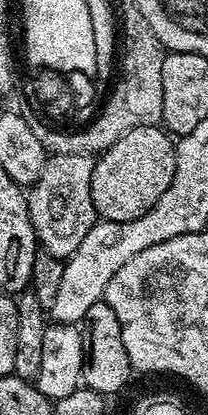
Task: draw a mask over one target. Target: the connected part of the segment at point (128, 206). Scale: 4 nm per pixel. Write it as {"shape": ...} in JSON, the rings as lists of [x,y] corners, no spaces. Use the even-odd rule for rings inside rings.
{"shape":[[[160,126],[134,128],[96,158],[90,200],[94,200],[94,208],[103,221],[129,222],[150,212],[162,200],[162,192],[170,188],[175,171],[176,142],[169,131]]]}

